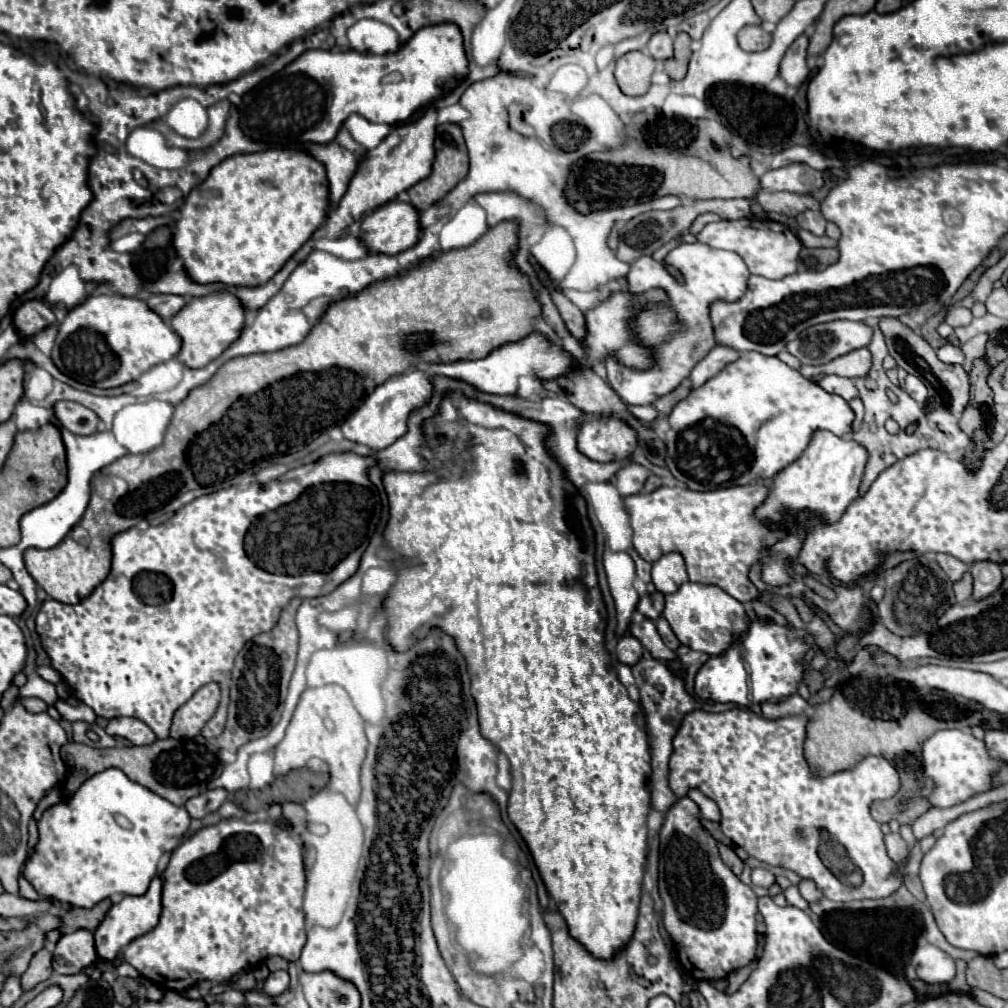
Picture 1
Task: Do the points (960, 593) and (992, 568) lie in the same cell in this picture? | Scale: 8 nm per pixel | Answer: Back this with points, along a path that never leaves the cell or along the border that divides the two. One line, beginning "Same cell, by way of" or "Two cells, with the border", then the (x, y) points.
Two cells, with the border (969, 570), (974, 579), (974, 587), (970, 601)

